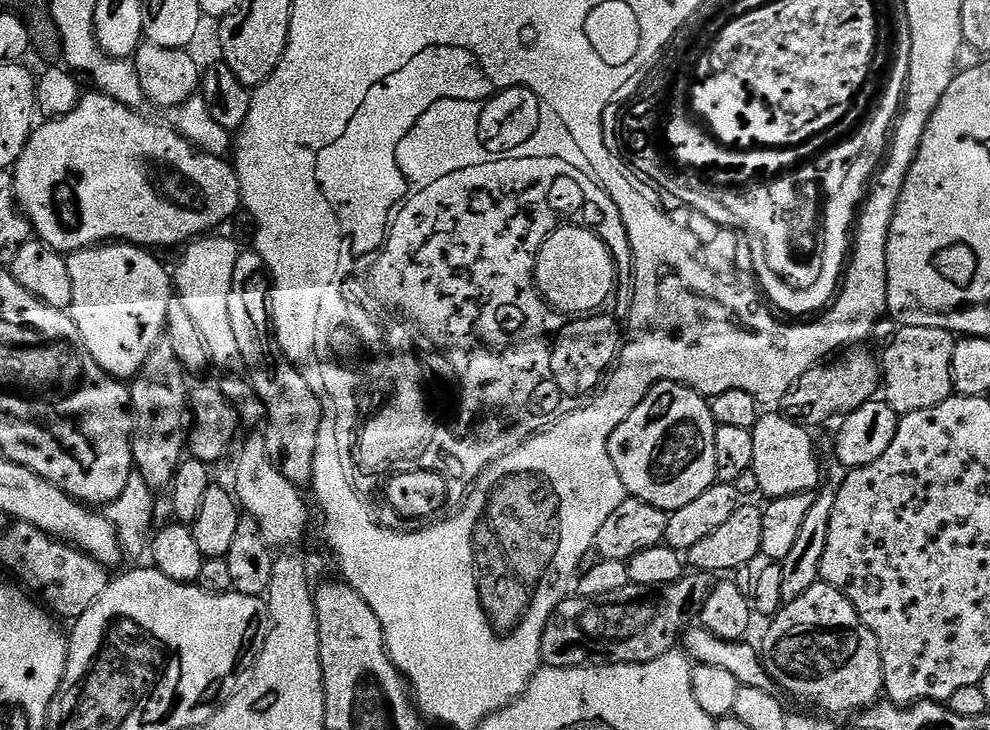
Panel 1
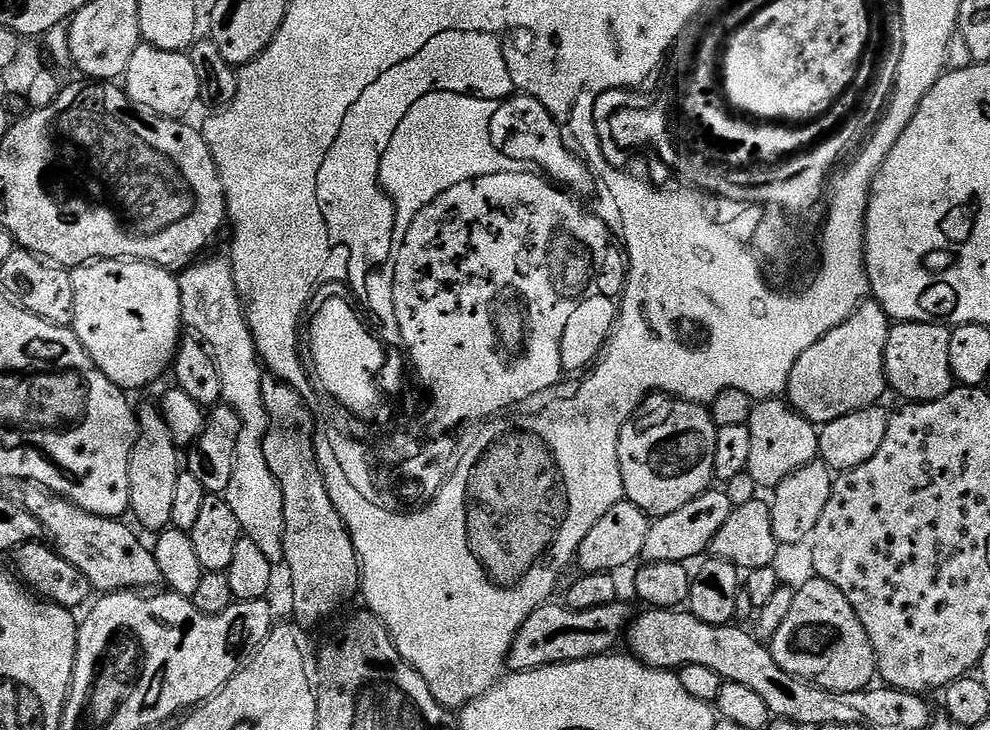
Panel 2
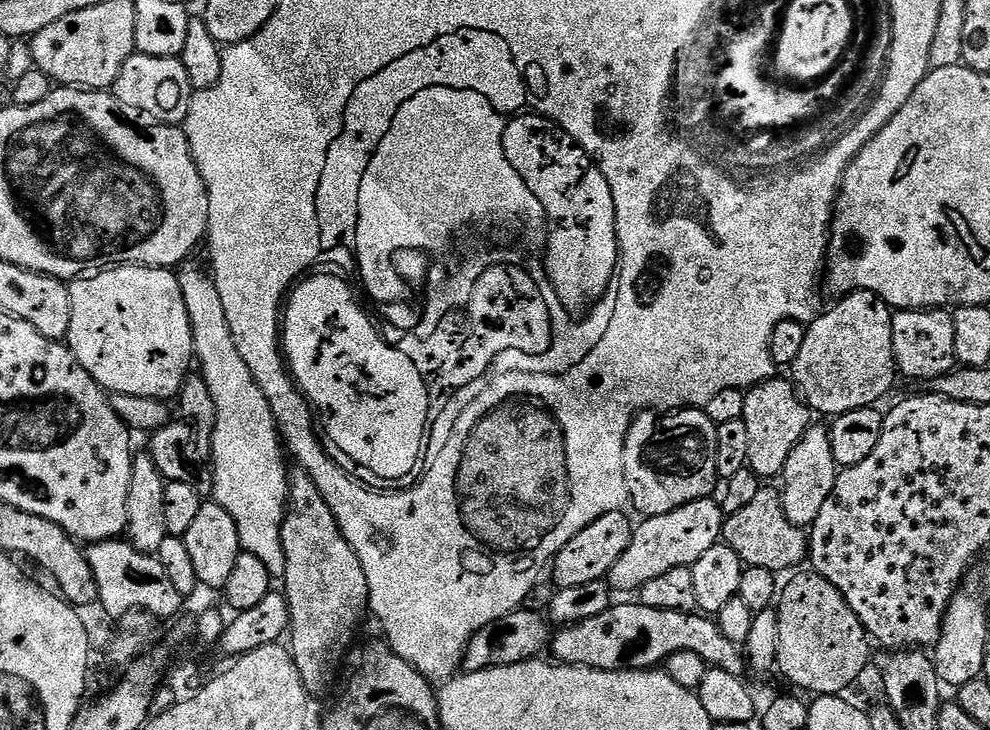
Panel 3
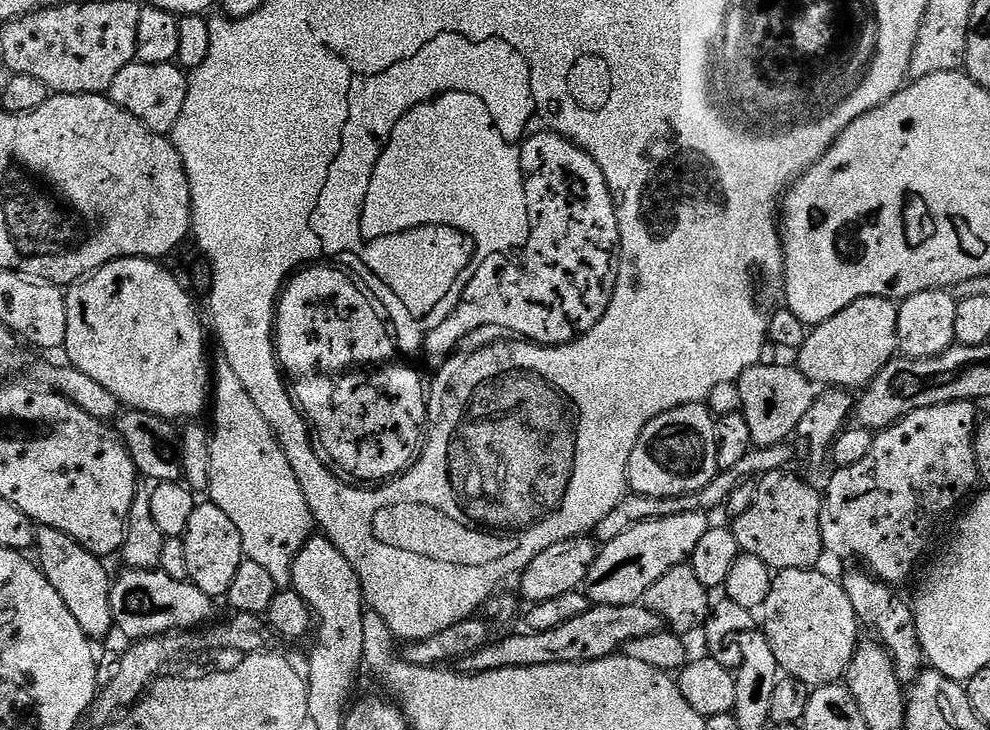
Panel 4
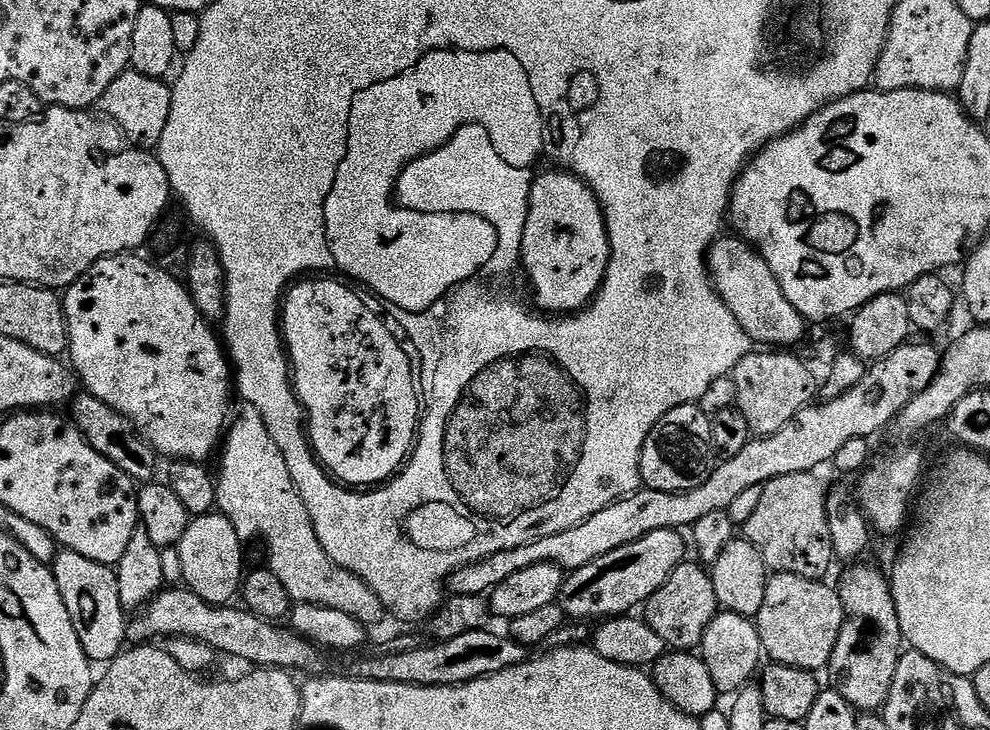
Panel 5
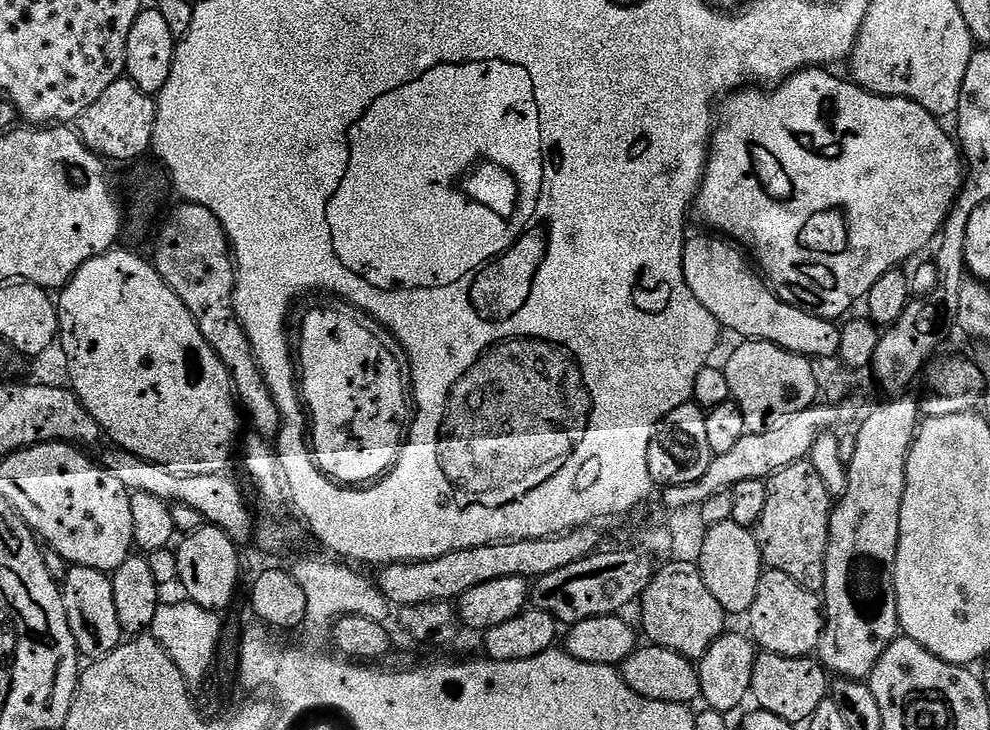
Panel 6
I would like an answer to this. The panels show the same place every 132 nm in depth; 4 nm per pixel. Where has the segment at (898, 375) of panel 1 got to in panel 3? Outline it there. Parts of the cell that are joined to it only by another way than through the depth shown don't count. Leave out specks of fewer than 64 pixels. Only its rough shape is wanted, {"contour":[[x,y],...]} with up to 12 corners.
{"contour":[[944,308],[893,311],[896,370],[931,382],[957,367]]}

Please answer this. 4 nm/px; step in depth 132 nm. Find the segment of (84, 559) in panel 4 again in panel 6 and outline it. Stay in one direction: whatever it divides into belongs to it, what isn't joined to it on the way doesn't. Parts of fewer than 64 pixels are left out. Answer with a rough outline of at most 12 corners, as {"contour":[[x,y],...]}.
{"contour":[[69,567],[62,581],[76,651],[122,643],[111,575]]}

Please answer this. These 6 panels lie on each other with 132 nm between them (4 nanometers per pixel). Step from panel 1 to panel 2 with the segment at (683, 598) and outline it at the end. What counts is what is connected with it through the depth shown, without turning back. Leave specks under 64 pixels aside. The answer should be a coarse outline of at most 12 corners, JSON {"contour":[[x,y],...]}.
{"contour":[[623,602],[542,605],[518,630],[507,667],[588,660],[625,639]]}

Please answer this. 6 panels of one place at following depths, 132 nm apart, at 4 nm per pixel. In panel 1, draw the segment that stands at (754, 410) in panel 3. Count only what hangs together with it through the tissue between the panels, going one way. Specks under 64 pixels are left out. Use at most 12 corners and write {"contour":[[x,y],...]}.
{"contour":[[779,411],[751,428],[759,495],[821,487],[805,425]]}

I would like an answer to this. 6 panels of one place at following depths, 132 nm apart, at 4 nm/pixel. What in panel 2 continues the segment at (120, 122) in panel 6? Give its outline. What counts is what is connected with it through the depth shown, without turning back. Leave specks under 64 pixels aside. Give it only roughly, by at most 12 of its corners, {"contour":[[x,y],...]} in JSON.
{"contour":[[143,42],[126,66],[130,102],[187,117],[200,98],[188,52]]}

